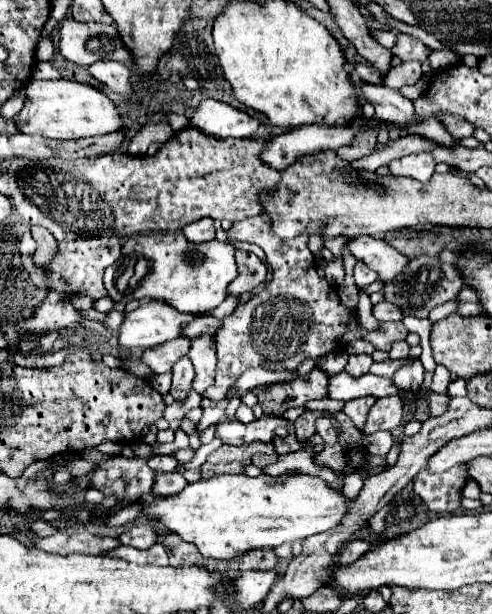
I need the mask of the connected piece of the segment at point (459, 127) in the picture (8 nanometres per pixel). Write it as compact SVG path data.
M446 117L444 127L446 127L448 133L452 133L452 137L456 137L456 139L472 137L472 133L474 133L474 125L470 125L468 121L462 121L462 117Z

